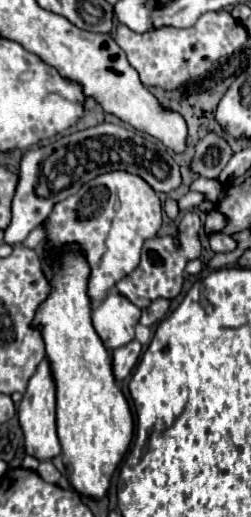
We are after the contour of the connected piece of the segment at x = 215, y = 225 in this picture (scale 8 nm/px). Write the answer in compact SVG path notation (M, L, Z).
M216 210L208 212L206 222L204 222L206 232L220 232L220 230L224 228L224 224L226 224L226 218L224 218L220 212L216 212Z

